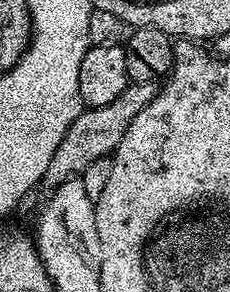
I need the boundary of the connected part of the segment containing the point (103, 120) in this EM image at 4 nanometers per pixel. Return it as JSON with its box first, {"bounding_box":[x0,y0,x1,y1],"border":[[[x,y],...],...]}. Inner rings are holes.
{"bounding_box":[44,82,156,188],"border":[[[152,82],[129,83],[126,88],[111,103],[91,106],[82,109],[80,116],[67,128],[63,140],[52,156],[51,164],[45,173],[44,183],[54,188],[69,179],[84,175],[87,164],[95,164],[95,160],[108,158],[117,149],[119,140],[123,140],[123,132],[127,132],[131,120],[139,116],[156,94],[156,85]]]}

